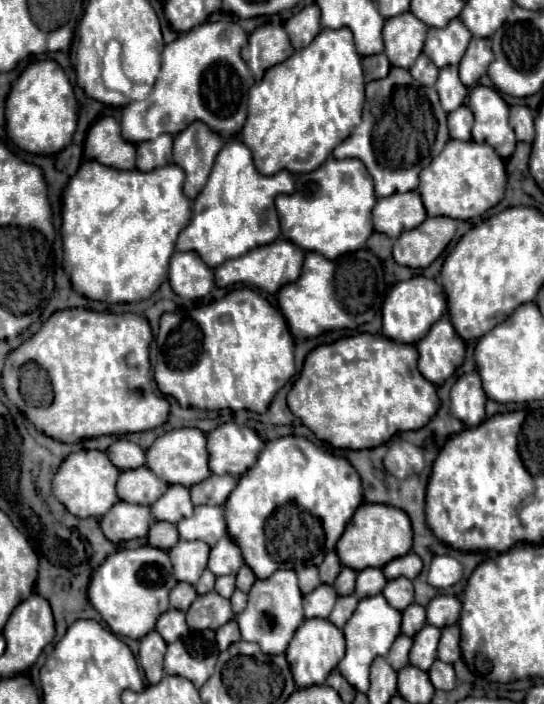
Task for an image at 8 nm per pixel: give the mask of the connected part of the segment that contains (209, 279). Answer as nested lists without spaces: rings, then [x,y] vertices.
[[[176,251],[170,259],[170,285],[182,299],[202,299],[212,291],[214,275],[194,251]]]

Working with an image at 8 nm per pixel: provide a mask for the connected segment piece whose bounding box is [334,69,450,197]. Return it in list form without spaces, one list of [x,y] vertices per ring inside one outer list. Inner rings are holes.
[[[392,69],[388,79],[368,83],[362,123],[334,149],[334,157],[360,159],[374,179],[376,195],[388,197],[414,191],[418,187],[420,167],[426,167],[444,149],[448,139],[446,113],[440,107],[436,89],[416,83],[406,69]],[[392,123],[398,129],[394,133],[390,133]]]

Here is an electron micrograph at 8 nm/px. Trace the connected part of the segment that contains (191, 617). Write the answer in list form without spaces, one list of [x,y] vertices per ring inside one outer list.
[[[214,591],[208,595],[198,595],[192,607],[186,613],[186,623],[190,629],[218,629],[224,623],[232,621],[234,613],[230,607],[230,601],[216,595]]]

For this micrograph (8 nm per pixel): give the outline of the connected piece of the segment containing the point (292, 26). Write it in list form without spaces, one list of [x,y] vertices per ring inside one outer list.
[[[308,5],[300,13],[286,21],[286,33],[290,35],[294,49],[304,49],[320,33],[320,7]]]

